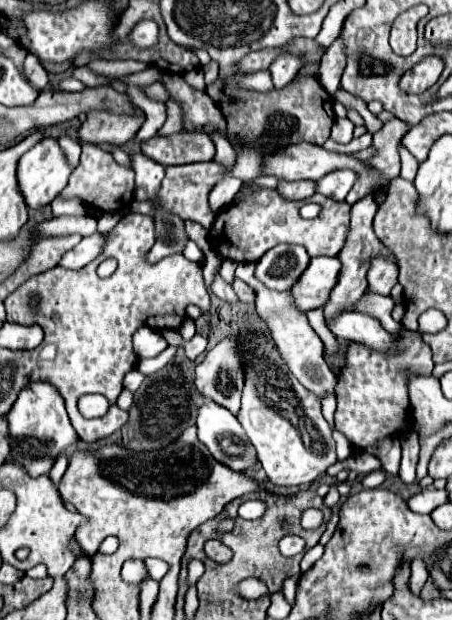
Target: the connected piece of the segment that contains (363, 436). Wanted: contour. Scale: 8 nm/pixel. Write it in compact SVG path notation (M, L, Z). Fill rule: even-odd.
M407 332L399 338L399 354L385 356L365 348L363 344L349 344L347 364L341 370L343 380L337 382L337 412L335 428L345 434L359 450L373 452L377 440L411 430L411 410L405 384L405 372L429 374L433 370L431 348L417 332Z

